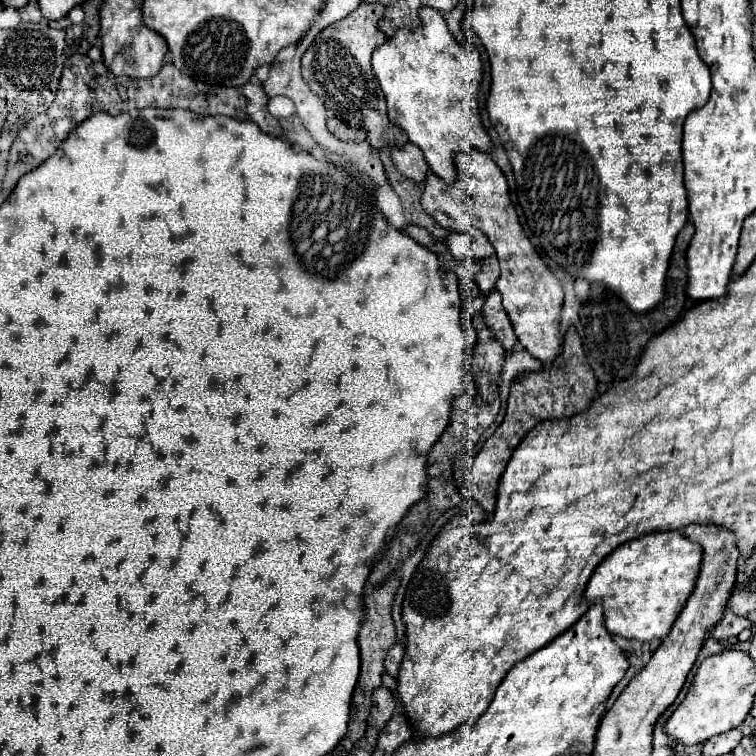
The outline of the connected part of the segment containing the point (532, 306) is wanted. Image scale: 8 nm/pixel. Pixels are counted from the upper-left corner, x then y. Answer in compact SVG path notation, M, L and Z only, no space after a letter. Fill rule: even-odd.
M468 149L456 153L454 161L458 169L458 177L454 183L444 183L440 177L436 177L436 173L428 171L424 181L422 207L438 225L448 231L464 233L470 227L478 227L488 237L500 261L500 279L496 289L502 293L504 309L512 321L516 337L532 357L540 359L544 365L550 365L560 353L558 323L564 299L562 285L544 265L534 245L526 239L510 201L506 177L490 159L490 155L478 149Z

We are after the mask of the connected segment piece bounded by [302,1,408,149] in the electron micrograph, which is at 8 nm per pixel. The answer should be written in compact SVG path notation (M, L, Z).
M360 3L348 17L326 27L308 51L302 57L302 77L308 83L310 91L326 105L330 115L346 123L354 129L366 131L366 141L374 149L390 147L390 145L406 145L406 133L394 127L386 115L386 101L380 85L376 83L376 75L370 65L372 51L376 45L386 41L386 35L378 29L378 21L382 19L384 5L380 3Z

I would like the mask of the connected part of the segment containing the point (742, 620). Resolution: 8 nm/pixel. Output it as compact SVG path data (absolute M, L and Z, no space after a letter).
M730 609L722 615L722 619L712 627L710 635L716 639L716 641L726 641L734 635L738 635L742 629L750 627L750 621L746 617L736 617Z

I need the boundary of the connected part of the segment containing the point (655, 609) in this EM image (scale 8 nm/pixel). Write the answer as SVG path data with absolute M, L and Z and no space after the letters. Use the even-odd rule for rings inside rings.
M680 531L648 533L620 545L594 569L584 601L604 607L606 629L612 635L636 641L664 639L694 589L700 561L700 545L686 539Z

